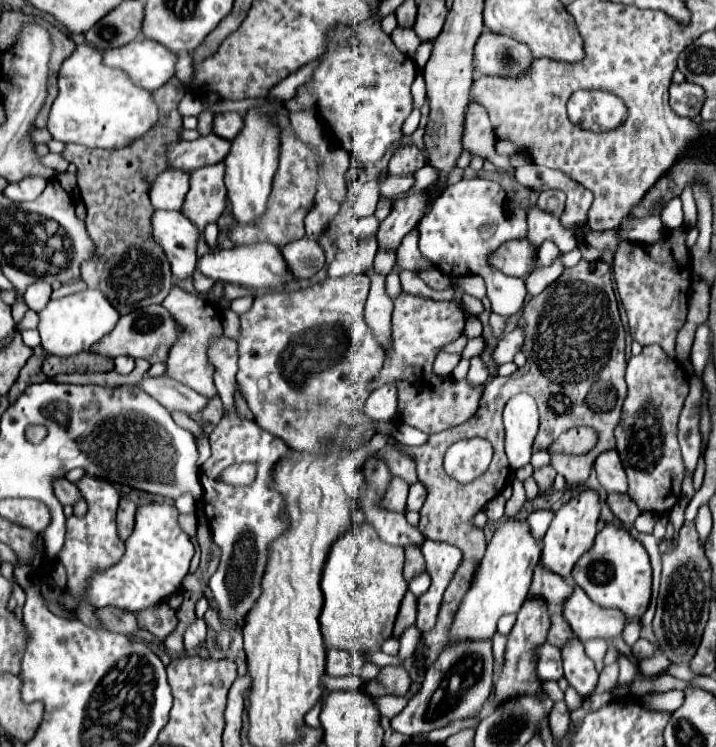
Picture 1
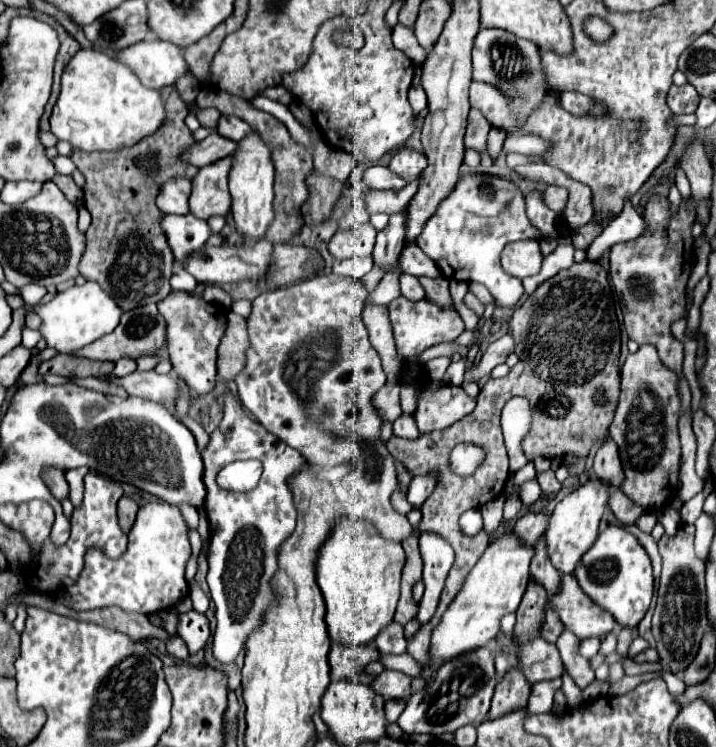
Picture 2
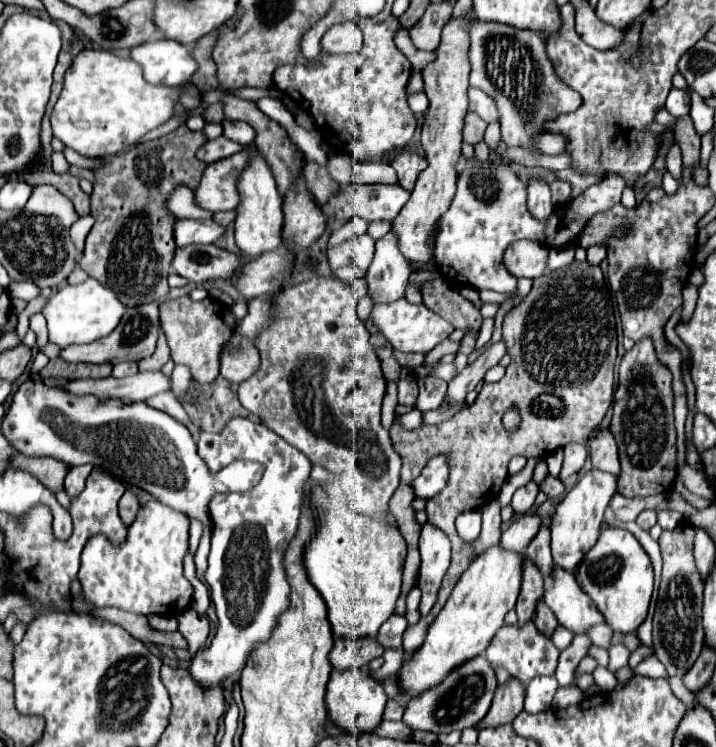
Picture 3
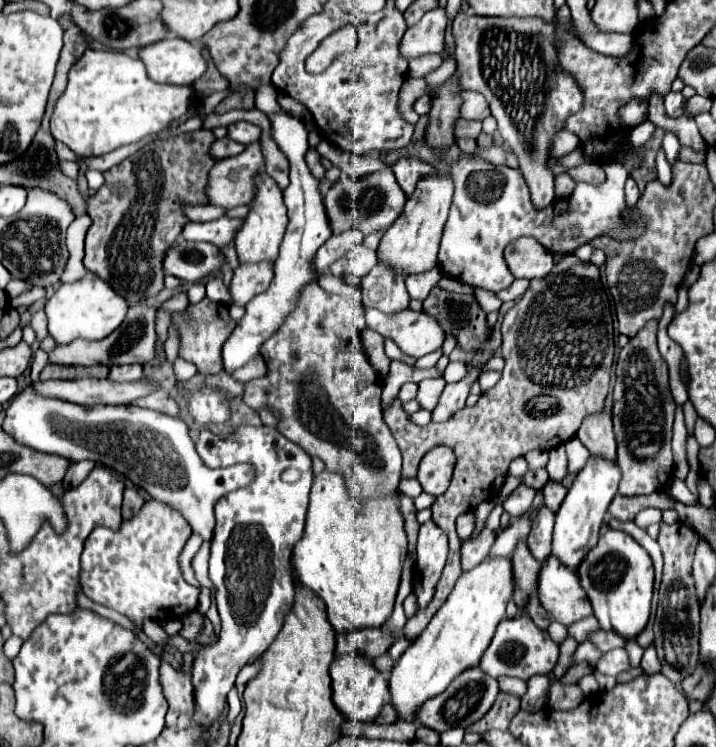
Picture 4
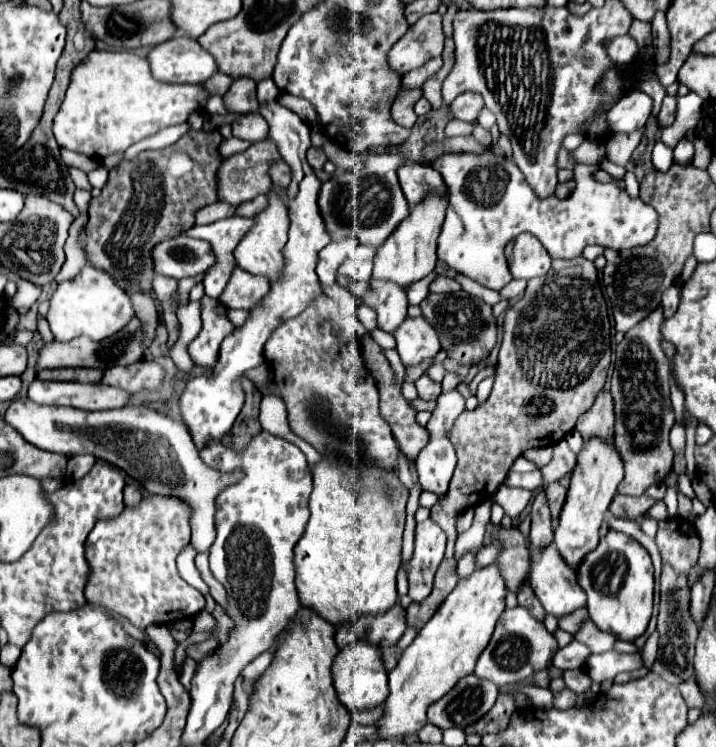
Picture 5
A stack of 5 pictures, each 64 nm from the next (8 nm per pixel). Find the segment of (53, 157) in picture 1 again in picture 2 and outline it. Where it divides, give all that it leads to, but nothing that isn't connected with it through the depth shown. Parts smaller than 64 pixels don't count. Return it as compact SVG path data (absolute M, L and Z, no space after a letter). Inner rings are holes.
M57 156L53 160L50 160L54 167L56 168L57 173L64 175L71 175L73 171L76 169L75 164L72 160L65 156Z

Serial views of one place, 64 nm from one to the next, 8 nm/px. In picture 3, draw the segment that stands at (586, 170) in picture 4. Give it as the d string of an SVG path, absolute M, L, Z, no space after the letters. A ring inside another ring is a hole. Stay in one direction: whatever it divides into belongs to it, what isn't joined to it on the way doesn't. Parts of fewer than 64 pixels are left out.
M572 168L560 170L560 172L558 172L558 178L560 178L560 180L568 180L568 182L572 184L572 198L580 196L588 186L600 182L600 178L596 178L594 174L584 174L584 176L582 176L580 172L576 172L576 170L572 170Z

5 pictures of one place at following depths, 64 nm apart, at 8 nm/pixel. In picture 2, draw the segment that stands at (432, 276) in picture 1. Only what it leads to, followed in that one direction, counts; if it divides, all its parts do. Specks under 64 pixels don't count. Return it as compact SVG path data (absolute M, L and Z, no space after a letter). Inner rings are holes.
M438 276L438 278L418 278L424 292L426 292L426 300L436 304L438 308L452 308L454 310L454 302L452 302L452 296L450 296L450 290L448 290L448 280L444 276Z

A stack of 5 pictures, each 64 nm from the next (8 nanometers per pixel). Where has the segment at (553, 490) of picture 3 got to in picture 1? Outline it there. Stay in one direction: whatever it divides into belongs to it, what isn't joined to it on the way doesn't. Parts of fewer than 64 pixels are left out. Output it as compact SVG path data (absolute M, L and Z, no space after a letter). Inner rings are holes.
M544 466L544 468L540 468L540 470L534 470L534 480L538 482L538 486L540 486L542 492L546 492L546 490L552 488L554 476L556 476L556 472L554 472L552 466Z

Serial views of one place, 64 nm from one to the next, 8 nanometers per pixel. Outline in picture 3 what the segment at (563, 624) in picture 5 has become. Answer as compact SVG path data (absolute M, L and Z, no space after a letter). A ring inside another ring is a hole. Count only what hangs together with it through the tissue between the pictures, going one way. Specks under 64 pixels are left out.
M600 624L593 626L585 635L587 635L595 645L608 650L611 646L613 631L608 625Z

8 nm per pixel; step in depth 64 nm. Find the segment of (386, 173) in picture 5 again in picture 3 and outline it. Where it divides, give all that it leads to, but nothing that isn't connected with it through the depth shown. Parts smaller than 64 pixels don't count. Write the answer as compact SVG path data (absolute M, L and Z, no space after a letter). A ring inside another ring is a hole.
M348 184L328 200L338 224L348 224L352 216L364 218L368 224L376 220L394 220L408 202L410 192L398 184Z

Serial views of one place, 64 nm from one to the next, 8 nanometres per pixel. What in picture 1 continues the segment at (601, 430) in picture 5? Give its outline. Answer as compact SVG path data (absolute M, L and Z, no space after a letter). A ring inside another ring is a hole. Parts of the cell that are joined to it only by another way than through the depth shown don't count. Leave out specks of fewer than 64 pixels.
M614 448L602 452L596 458L594 468L598 474L598 482L606 492L626 492L626 488L628 488L626 472L624 472L622 462L618 458L618 452Z

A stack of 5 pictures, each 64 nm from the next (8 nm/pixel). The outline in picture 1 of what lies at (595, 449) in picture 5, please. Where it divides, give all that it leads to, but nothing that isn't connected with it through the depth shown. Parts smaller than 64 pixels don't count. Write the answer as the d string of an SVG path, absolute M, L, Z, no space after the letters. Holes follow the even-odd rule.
M584 488L580 490L580 494L576 494L574 498L570 498L568 502L564 502L556 512L554 512L554 520L544 536L544 546L542 546L542 564L560 574L562 578L568 578L574 564L578 562L578 558L590 550L590 546L594 544L596 538L596 522L600 518L600 494L594 488Z

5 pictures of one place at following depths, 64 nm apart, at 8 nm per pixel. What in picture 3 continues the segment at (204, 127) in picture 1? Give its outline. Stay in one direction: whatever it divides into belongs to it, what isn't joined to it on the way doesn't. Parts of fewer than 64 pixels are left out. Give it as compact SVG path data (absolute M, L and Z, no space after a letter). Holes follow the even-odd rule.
M216 102L216 104L210 104L208 110L202 114L206 122L222 122L222 112L224 112L224 104L222 102Z

